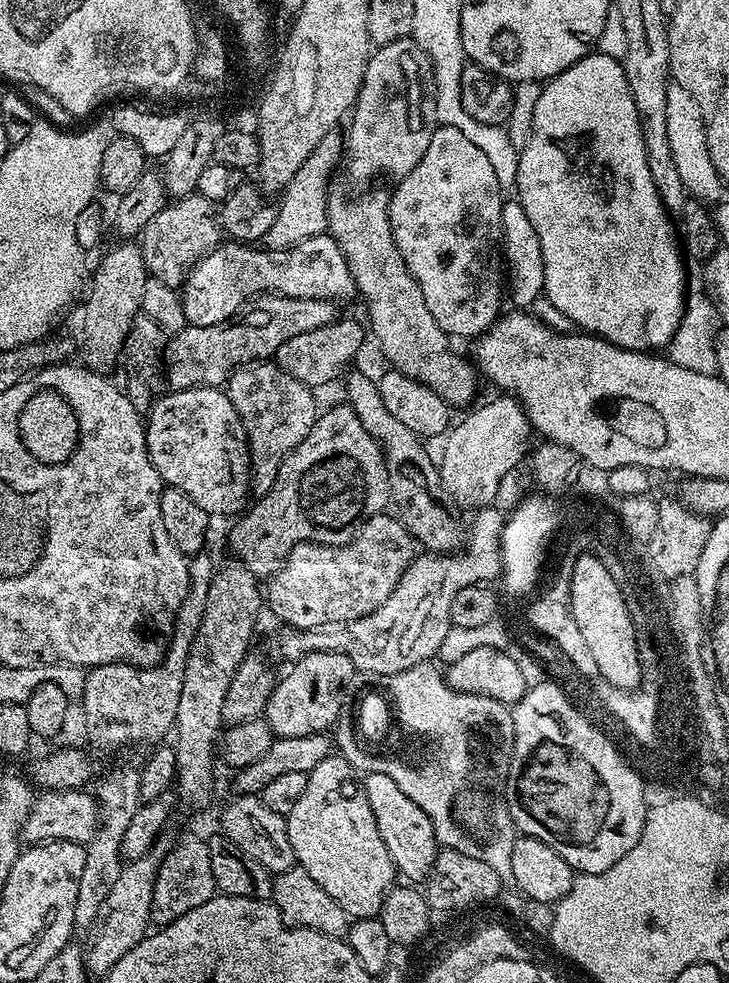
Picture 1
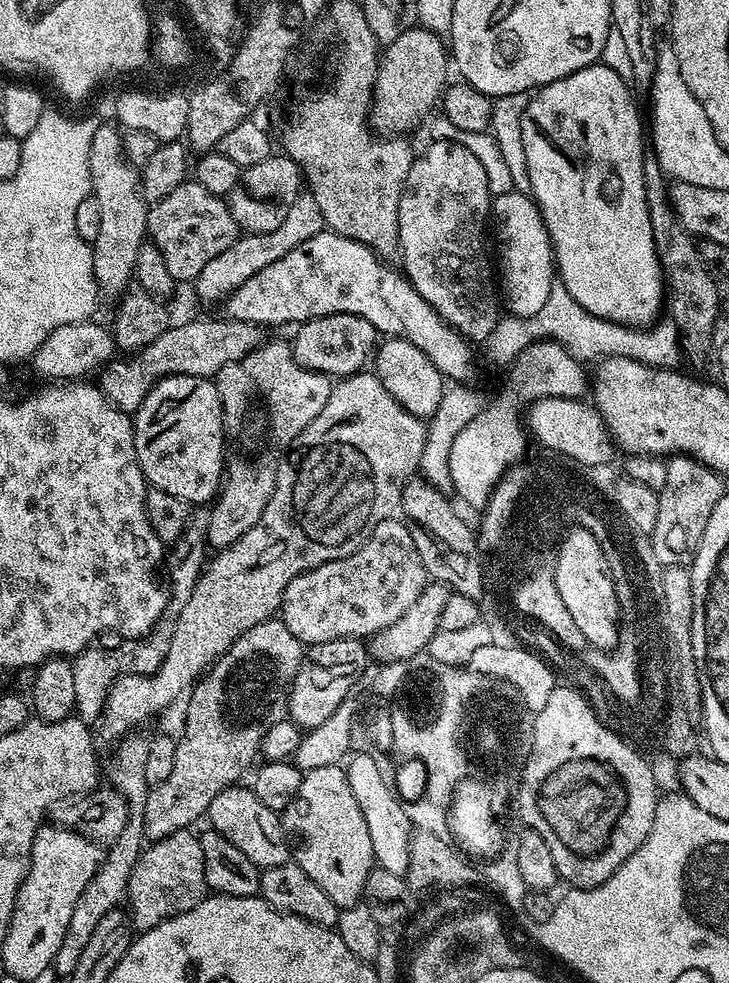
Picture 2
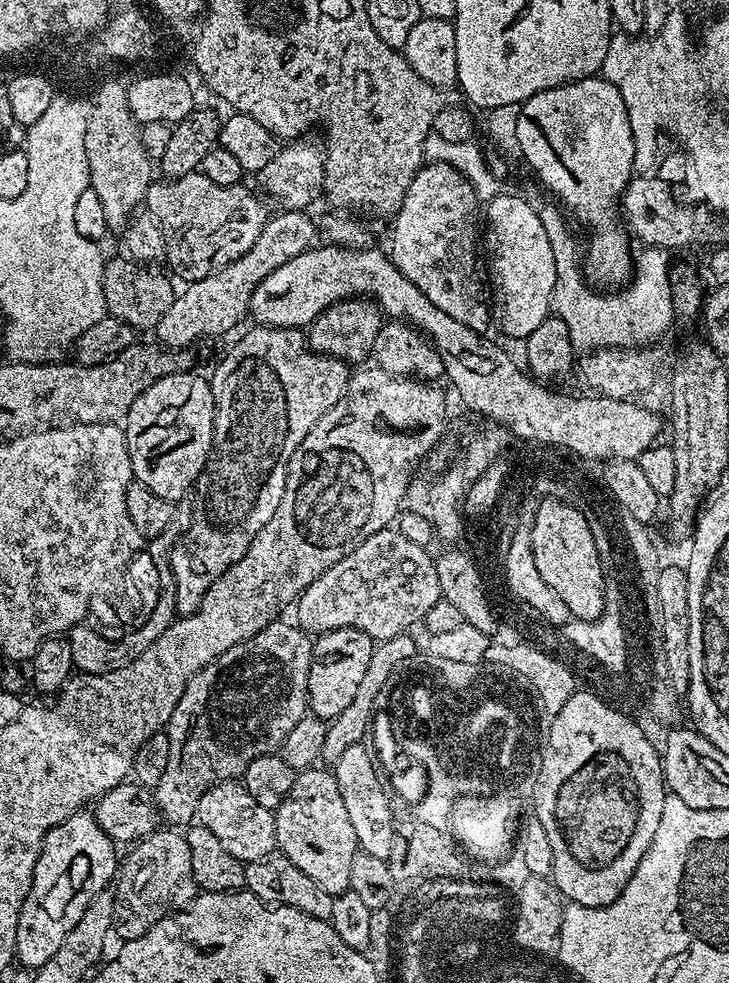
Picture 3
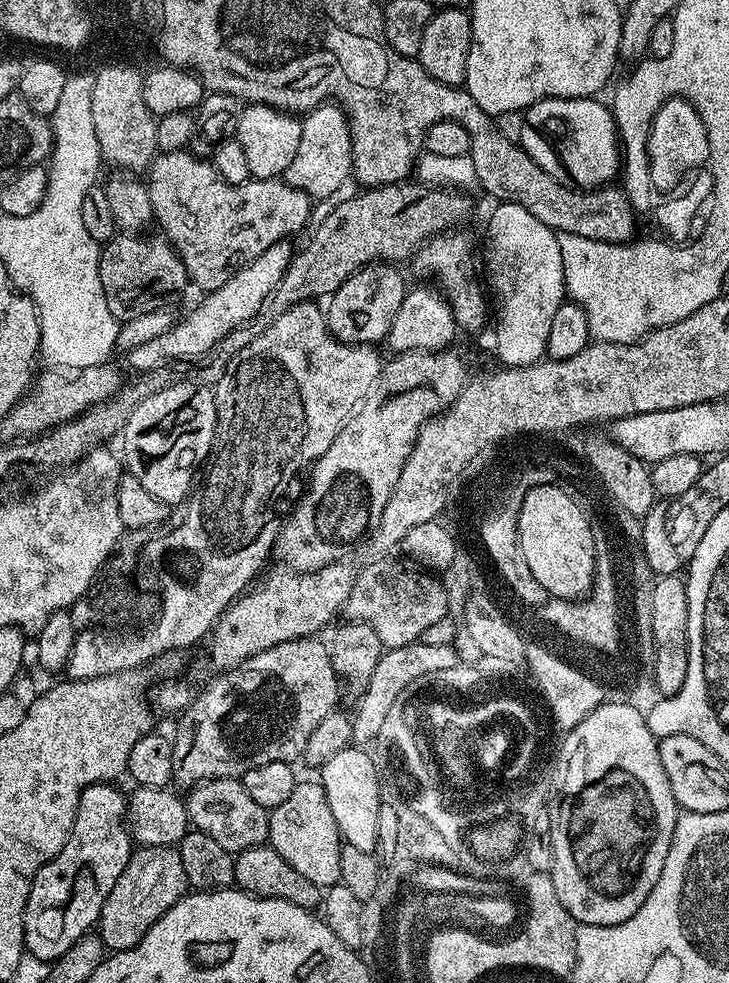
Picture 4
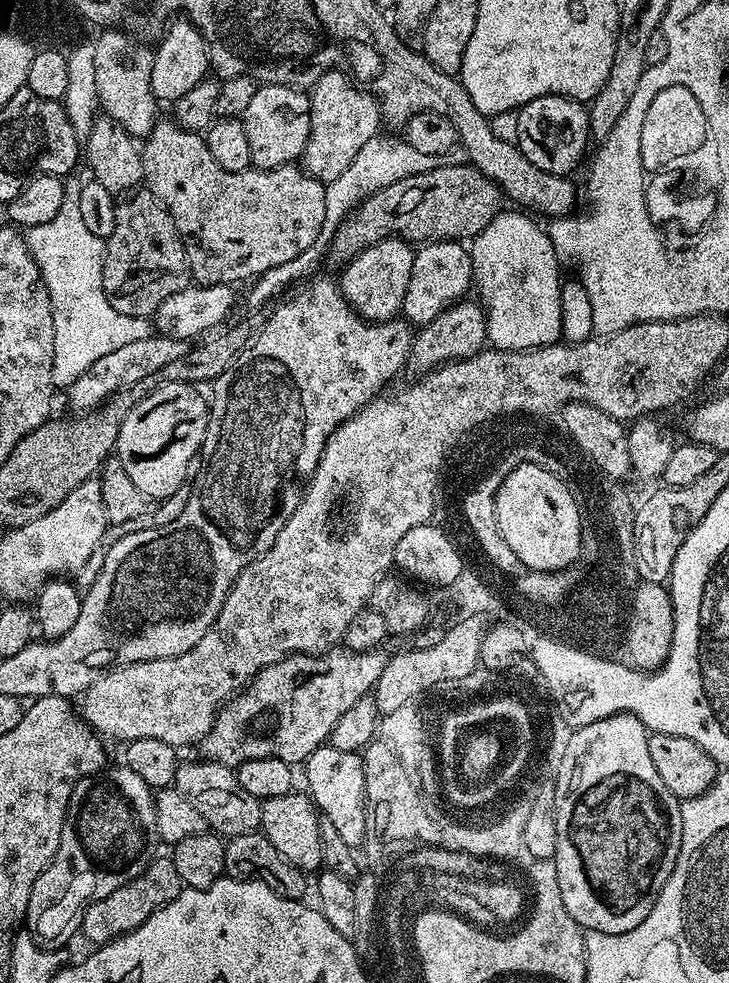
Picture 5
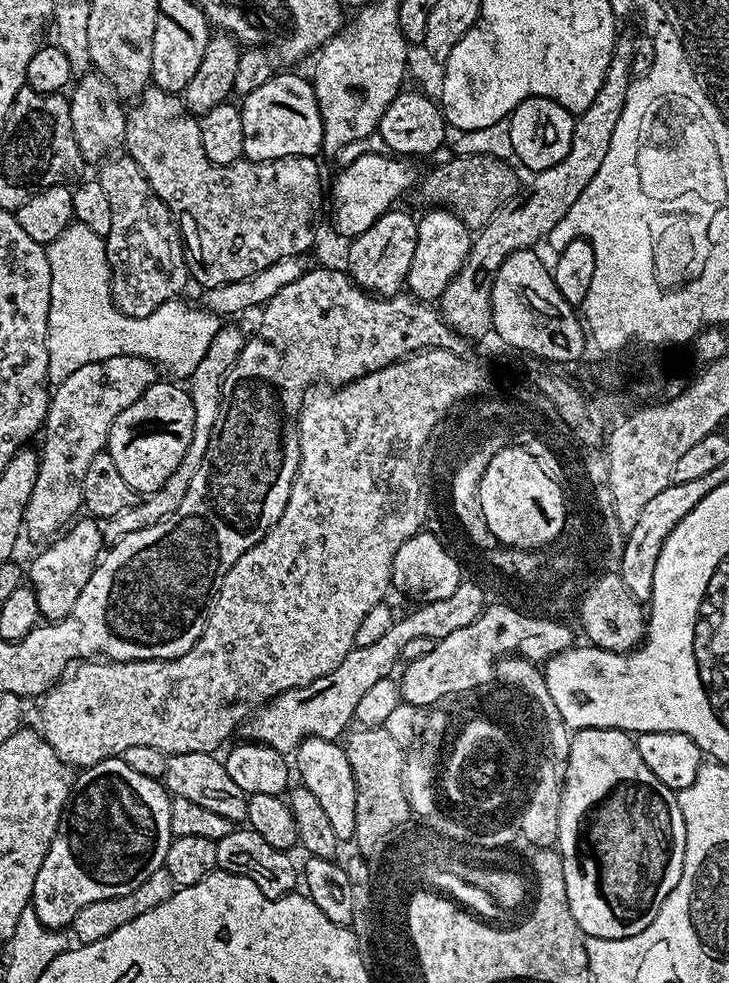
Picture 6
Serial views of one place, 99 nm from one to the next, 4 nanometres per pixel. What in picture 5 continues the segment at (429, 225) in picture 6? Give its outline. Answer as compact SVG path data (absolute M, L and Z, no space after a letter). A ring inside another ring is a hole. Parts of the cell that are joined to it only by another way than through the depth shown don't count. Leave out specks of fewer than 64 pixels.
M434 240L415 249L414 266L410 270L410 286L406 286L406 298L402 309L403 319L409 325L429 324L438 314L456 303L474 284L472 258L463 243L454 240Z

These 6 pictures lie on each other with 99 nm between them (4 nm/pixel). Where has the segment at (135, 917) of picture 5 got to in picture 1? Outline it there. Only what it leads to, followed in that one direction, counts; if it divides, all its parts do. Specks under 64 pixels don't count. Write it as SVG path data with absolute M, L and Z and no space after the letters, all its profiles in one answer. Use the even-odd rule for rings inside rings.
M188 836L185 840L173 843L168 849L164 861L160 863L158 878L154 882L154 902L152 903L152 919L163 926L182 918L182 914L190 914L202 902L210 902L217 895L214 882L214 870L210 870L210 850L207 839L199 840L196 836Z

